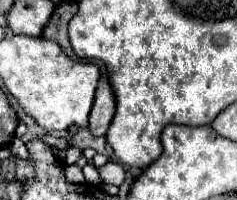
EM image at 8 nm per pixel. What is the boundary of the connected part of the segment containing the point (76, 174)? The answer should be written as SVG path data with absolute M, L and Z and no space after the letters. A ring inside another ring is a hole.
M64 165L64 177L68 183L84 183L84 175L78 165Z

